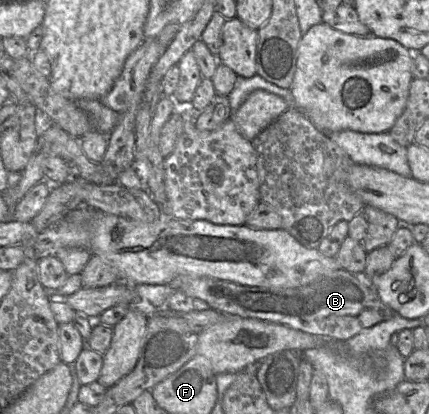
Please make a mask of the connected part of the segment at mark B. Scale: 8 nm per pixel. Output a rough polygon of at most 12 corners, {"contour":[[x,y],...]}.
{"contour":[[344,269],[296,288],[177,276],[222,314],[346,341],[396,314]]}

